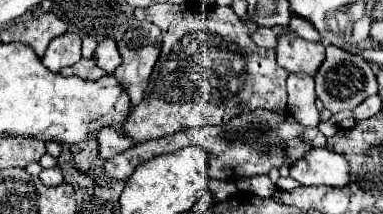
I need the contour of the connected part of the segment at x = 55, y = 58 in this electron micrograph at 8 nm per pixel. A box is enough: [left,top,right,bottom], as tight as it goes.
[42,33,82,73]

